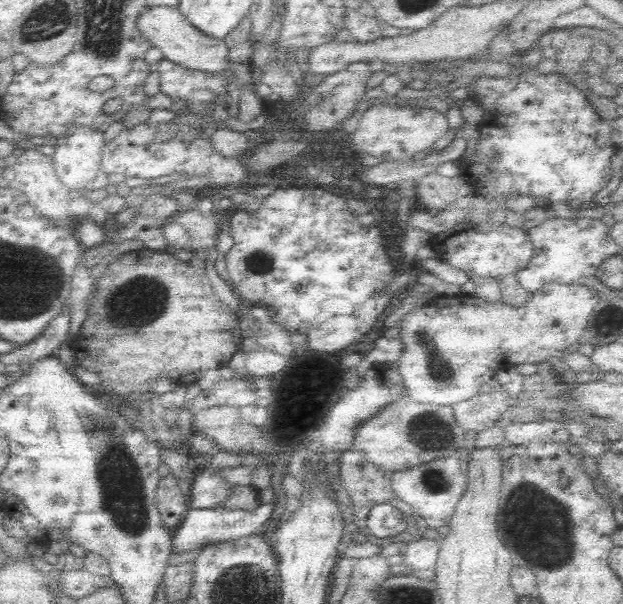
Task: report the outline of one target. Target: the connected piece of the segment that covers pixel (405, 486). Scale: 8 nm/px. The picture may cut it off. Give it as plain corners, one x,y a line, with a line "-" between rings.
460,449
457,454
449,458
433,460
424,466
404,472
395,472
392,476
393,491
414,510
416,515
421,515
427,520
429,528
439,528
439,526
447,528
459,500
468,488
467,462
469,462
467,452

